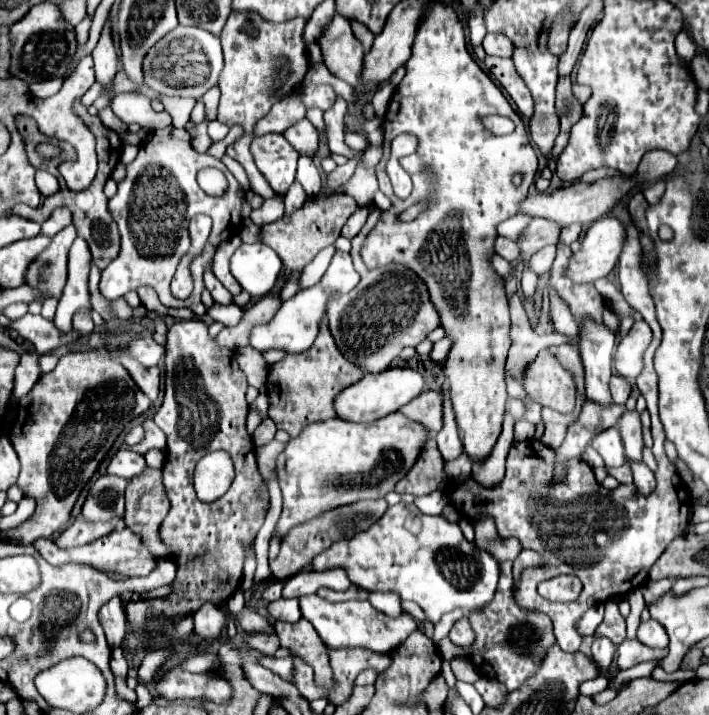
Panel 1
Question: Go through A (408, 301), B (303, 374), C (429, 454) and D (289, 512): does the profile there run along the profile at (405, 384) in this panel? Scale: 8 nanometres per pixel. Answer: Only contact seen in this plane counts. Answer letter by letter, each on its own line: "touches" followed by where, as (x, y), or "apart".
A: touches (376, 372)
B: touches (343, 390)
C: apart
D: touches (364, 422)

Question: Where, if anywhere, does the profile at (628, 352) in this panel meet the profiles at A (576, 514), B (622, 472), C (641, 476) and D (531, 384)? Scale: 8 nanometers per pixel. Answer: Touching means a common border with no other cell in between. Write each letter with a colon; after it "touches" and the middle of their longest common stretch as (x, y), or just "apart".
A: touches (646, 347)
B: apart
C: apart
D: apart

